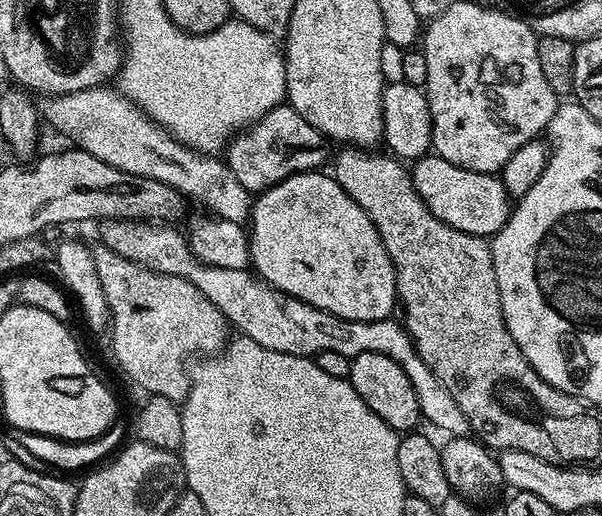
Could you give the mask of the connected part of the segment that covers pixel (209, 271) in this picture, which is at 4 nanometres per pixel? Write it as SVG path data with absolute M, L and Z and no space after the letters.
M113 220L105 230L103 244L111 248L119 256L140 266L146 266L157 274L170 274L185 278L234 327L237 326L242 335L255 344L280 354L290 354L300 358L313 358L323 352L339 352L350 360L358 358L363 352L379 352L383 356L391 356L407 372L407 380L415 388L415 396L419 396L421 417L430 422L437 430L442 430L449 438L464 438L470 433L467 416L463 416L463 408L455 404L455 396L443 388L443 380L435 376L435 372L421 359L413 343L413 337L400 321L386 320L383 322L352 322L343 320L334 314L323 312L303 300L284 294L269 283L261 281L249 270L235 268L219 268L207 266L200 262L190 248L186 235L172 230L169 224L146 224L141 220Z

